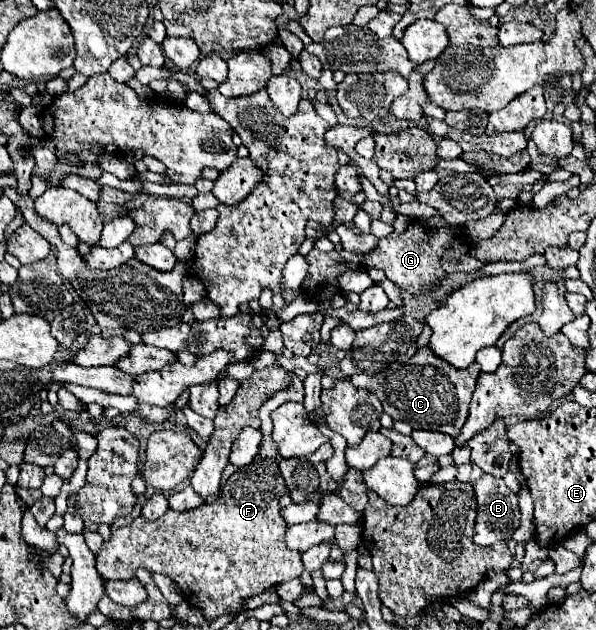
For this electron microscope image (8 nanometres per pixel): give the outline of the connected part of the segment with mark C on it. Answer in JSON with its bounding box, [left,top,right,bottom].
[351,347,479,437]

